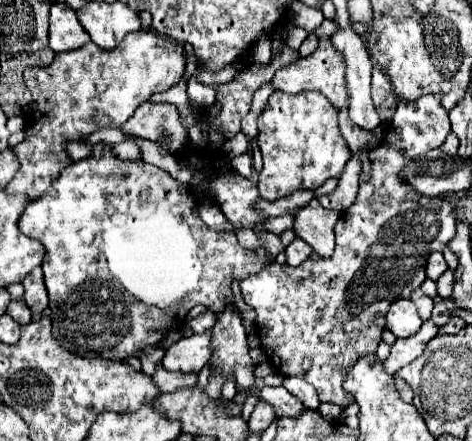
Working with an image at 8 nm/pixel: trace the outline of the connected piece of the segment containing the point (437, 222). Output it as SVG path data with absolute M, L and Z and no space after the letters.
M425 95L421 99L417 99L415 103L407 103L407 101L399 101L397 105L397 111L391 119L391 125L389 125L389 131L385 135L385 141L379 149L371 151L369 153L369 161L371 161L371 177L367 183L359 183L359 191L357 191L357 199L355 203L341 213L337 225L335 225L335 237L337 237L337 245L335 245L335 253L327 259L319 257L319 255L311 255L309 259L305 259L299 267L291 267L291 265L279 265L279 263L273 263L269 267L265 267L265 271L261 273L255 273L255 275L249 275L247 279L241 281L241 295L243 295L243 301L255 309L257 313L257 331L259 331L259 339L261 339L261 347L263 347L263 353L265 357L271 361L271 365L275 367L275 371L283 377L301 377L305 379L307 383L311 383L317 393L319 393L319 399L323 403L333 403L333 405L339 405L339 407L347 407L349 403L353 403L353 397L341 387L347 373L349 373L349 367L353 367L357 363L357 359L365 357L365 355L371 355L377 351L377 345L381 343L381 331L385 329L385 311L389 309L389 305L395 301L395 299L407 299L411 295L411 291L415 291L423 281L425 281L425 263L427 263L427 257L429 253L433 251L431 245L447 245L453 237L455 237L455 215L449 211L449 205L445 201L441 201L439 197L433 197L433 199L425 199L423 195L417 195L415 191L409 191L409 187L405 187L399 179L399 171L401 167L405 167L405 163L409 163L415 155L423 155L427 153L427 149L437 149L441 147L441 143L445 141L447 133L449 133L449 117L447 117L447 111L441 107L441 103L437 101L437 95Z

